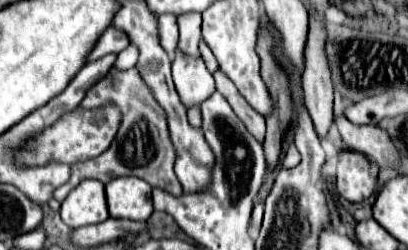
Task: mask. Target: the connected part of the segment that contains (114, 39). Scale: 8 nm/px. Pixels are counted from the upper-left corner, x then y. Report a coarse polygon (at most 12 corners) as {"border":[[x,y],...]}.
{"border":[[112,26],[100,36],[88,60],[102,58],[110,52],[118,54],[128,38]]}

